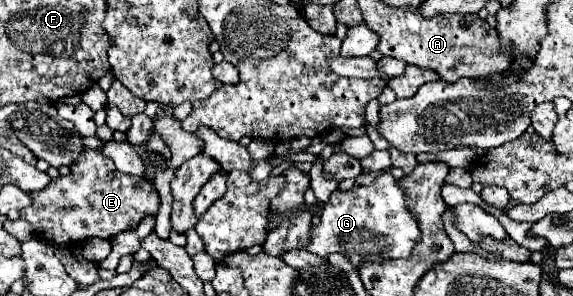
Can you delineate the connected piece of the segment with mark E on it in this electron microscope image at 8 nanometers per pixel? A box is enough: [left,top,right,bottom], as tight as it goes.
[21,148,159,246]

